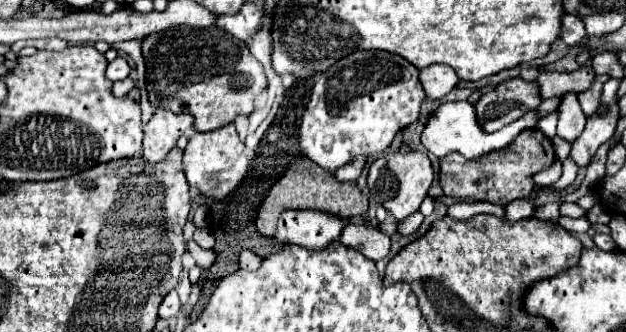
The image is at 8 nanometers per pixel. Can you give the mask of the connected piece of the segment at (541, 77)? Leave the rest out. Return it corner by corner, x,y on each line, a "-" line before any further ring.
590,66
580,68
576,72
542,72
536,78
540,98
552,98
552,96
563,96
568,92
580,93
590,88
592,78
596,74

